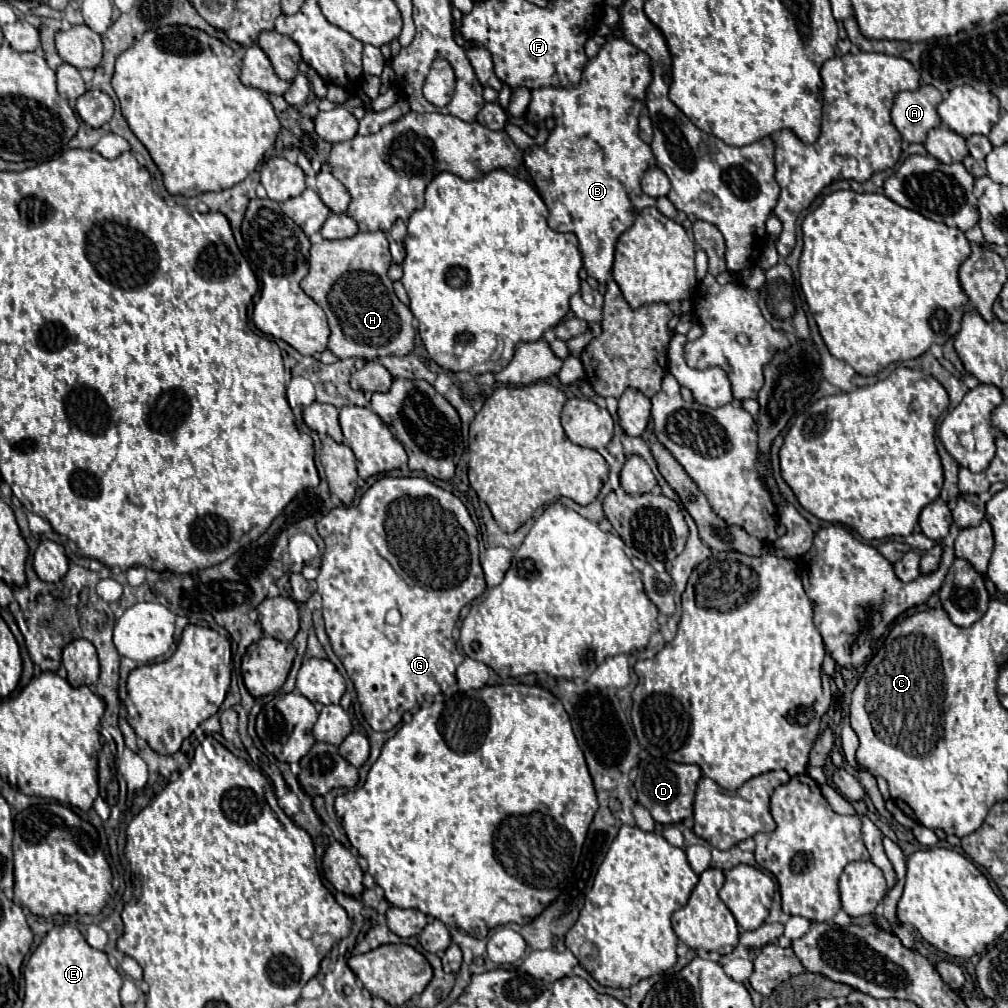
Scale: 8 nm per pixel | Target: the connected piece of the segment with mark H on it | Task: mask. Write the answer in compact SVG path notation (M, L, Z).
M383 231L357 233L349 239L311 245L309 273L301 281L301 289L325 311L331 329L329 349L339 359L375 359L385 355L407 355L413 351L413 315L393 291L393 283L387 277L389 265L391 255Z

